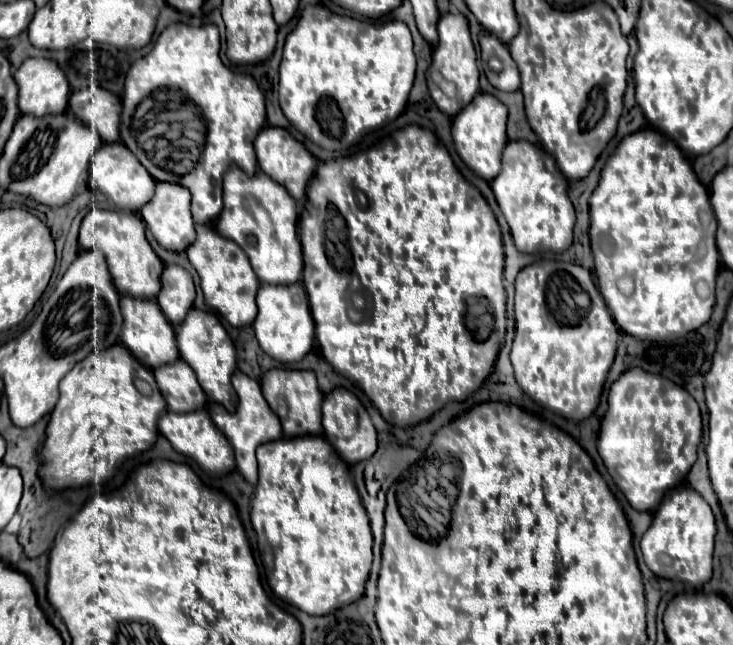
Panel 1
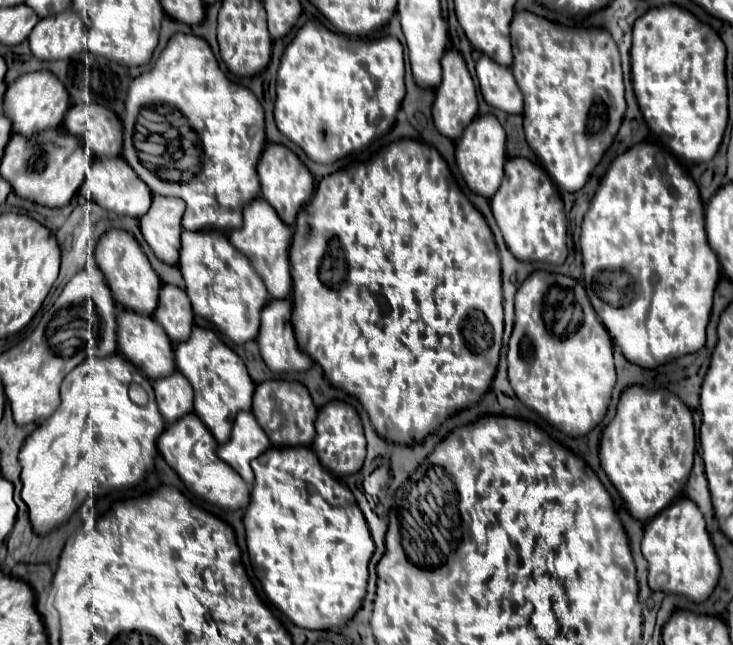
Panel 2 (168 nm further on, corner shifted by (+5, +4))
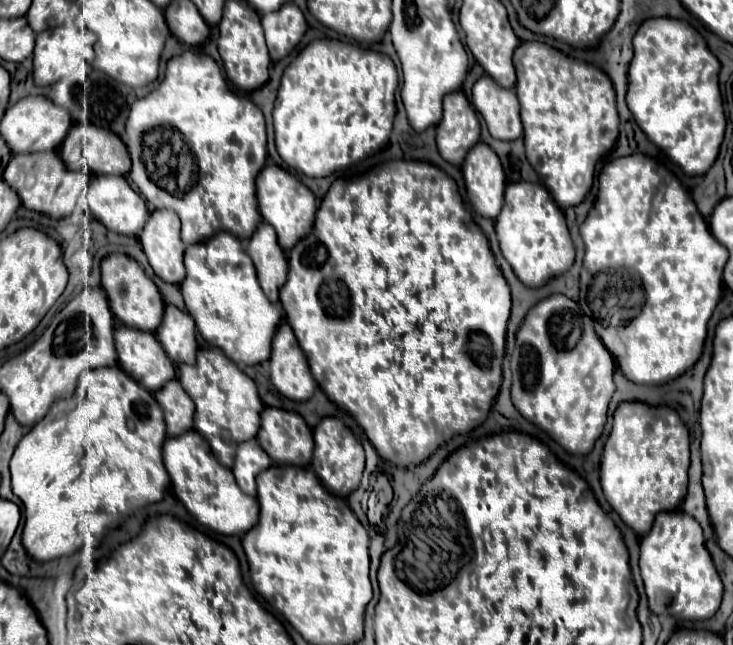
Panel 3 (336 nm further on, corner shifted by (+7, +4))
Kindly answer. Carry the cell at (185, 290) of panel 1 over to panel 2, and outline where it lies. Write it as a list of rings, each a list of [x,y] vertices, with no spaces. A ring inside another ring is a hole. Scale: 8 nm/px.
[[[162,286],[154,320],[164,328],[172,344],[188,340],[194,326],[194,312],[188,294],[176,286]]]

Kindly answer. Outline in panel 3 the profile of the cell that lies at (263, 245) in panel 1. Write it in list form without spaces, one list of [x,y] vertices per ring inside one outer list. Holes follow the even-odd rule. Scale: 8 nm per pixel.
[[[260,222],[250,240],[246,240],[246,254],[252,258],[260,286],[268,300],[278,306],[278,292],[286,282],[286,254],[278,244],[278,236],[268,222]]]

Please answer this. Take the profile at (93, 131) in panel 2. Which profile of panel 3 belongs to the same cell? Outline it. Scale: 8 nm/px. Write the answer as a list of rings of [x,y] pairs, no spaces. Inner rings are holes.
[[[74,124],[60,146],[60,156],[62,154],[64,154],[64,164],[70,170],[76,170],[80,164],[86,164],[94,174],[124,176],[130,170],[130,156],[124,142],[114,132],[100,128],[96,124]],[[70,154],[72,162],[68,162]]]

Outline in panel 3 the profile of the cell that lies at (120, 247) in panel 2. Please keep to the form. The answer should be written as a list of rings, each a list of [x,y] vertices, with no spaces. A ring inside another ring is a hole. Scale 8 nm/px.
[[[110,254],[102,260],[102,288],[108,294],[108,302],[110,302],[110,310],[114,312],[114,316],[130,326],[130,328],[138,328],[138,330],[146,330],[146,332],[154,332],[162,320],[162,308],[164,308],[164,300],[158,292],[158,286],[154,284],[154,280],[144,272],[144,268],[130,256],[126,254]]]

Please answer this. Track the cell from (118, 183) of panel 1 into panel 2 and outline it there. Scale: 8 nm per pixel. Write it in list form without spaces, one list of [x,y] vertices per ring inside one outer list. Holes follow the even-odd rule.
[[[106,158],[106,160],[96,160],[92,164],[92,170],[88,174],[88,188],[92,192],[92,200],[118,214],[118,216],[132,216],[140,218],[144,212],[148,212],[152,204],[152,192],[148,192],[148,186],[132,172],[128,162],[124,158]]]

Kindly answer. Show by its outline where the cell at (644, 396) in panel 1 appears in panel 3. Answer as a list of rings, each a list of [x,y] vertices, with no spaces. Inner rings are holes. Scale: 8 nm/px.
[[[620,402],[614,412],[612,432],[604,444],[600,478],[606,500],[638,536],[650,530],[658,512],[676,510],[682,504],[688,468],[690,434],[676,410],[668,406],[654,408],[642,402]]]

